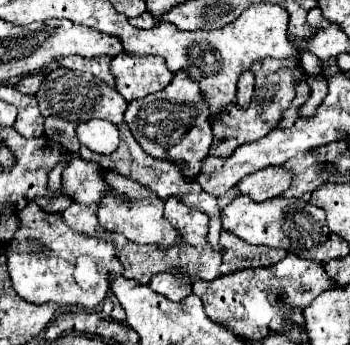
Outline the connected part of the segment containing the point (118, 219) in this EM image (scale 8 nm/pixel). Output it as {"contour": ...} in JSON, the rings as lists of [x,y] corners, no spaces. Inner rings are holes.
{"contour":[[[112,171],[106,173],[106,181],[110,185],[110,191],[102,199],[102,205],[98,209],[98,221],[104,229],[122,233],[126,239],[130,239],[134,243],[146,243],[146,245],[158,245],[158,247],[172,247],[172,245],[182,243],[176,229],[164,219],[164,215],[162,215],[164,201],[160,197],[156,197],[156,193],[152,193],[144,185],[140,185],[124,175],[112,173]]]}

